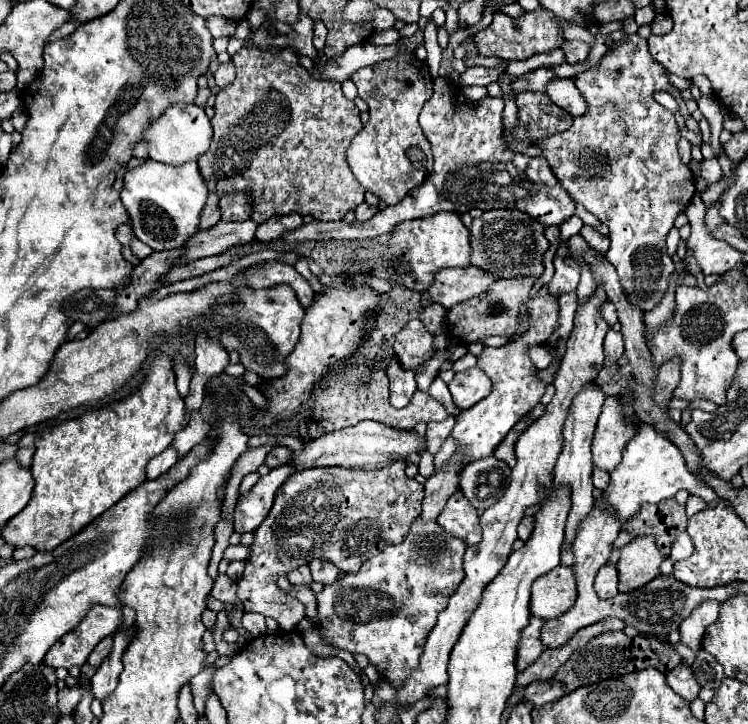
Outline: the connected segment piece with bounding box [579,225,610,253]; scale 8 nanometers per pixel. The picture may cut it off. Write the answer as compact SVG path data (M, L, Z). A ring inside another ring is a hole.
M584 225L579 234L597 252L606 253L610 247L610 240L607 235L602 235L589 225Z

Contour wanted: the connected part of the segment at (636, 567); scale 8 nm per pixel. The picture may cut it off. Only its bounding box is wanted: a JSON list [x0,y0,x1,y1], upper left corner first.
[616,537,662,593]

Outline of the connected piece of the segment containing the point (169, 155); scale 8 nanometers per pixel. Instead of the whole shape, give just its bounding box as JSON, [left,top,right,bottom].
[142,103,212,165]

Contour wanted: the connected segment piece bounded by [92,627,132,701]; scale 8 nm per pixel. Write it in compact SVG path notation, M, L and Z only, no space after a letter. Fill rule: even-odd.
M128 627L126 633L116 633L114 635L112 653L102 661L102 665L96 669L96 673L92 677L92 693L100 701L104 701L106 695L110 695L118 685L118 677L122 673L122 653L128 645L130 633L132 633L132 629Z

